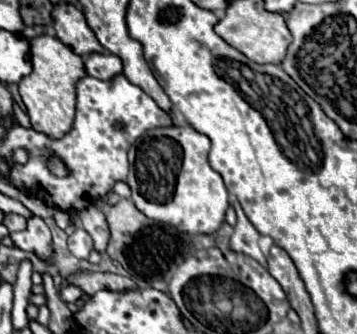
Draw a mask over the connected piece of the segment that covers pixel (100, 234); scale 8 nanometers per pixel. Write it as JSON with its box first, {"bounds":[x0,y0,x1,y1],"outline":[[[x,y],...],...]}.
{"bounds":[80,204,110,254],"outline":[[[90,204],[88,208],[80,210],[80,222],[82,222],[82,228],[92,236],[94,240],[94,248],[104,254],[106,250],[106,244],[108,244],[108,238],[110,238],[110,228],[108,228],[108,222],[106,222],[106,216],[100,212],[100,208],[96,204]]]}

